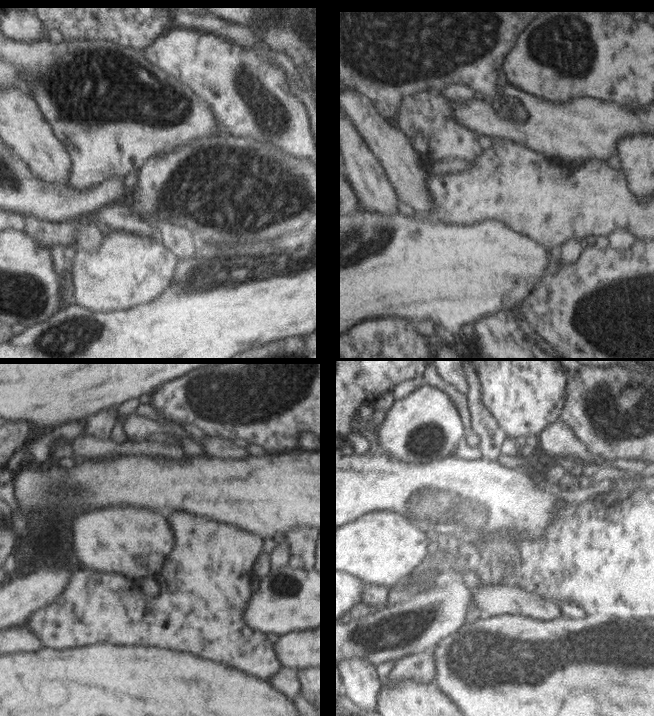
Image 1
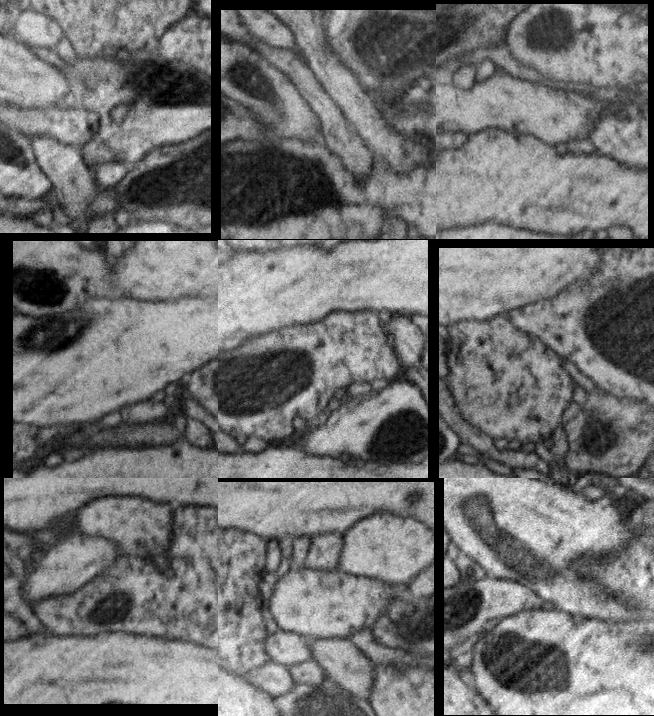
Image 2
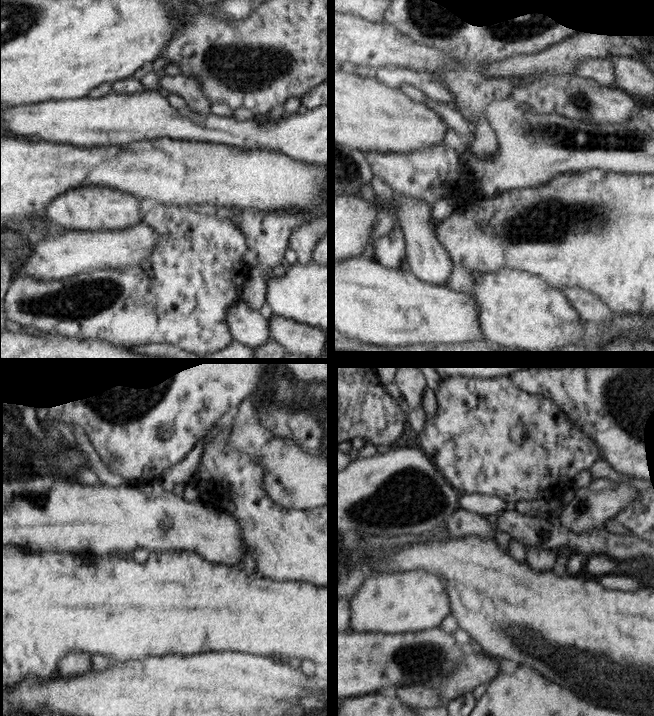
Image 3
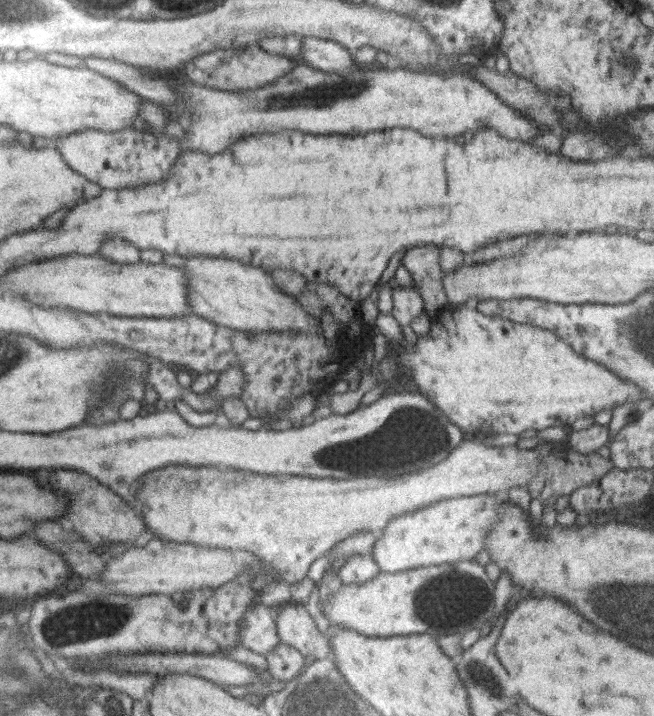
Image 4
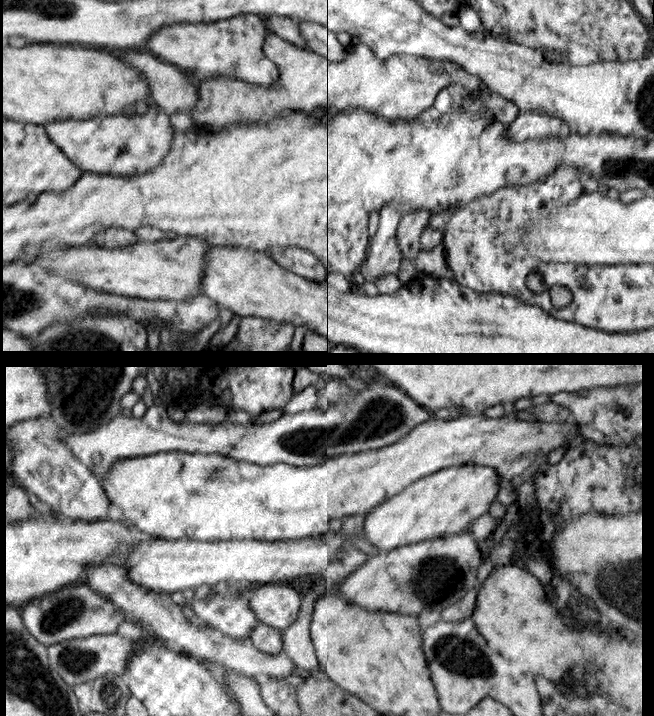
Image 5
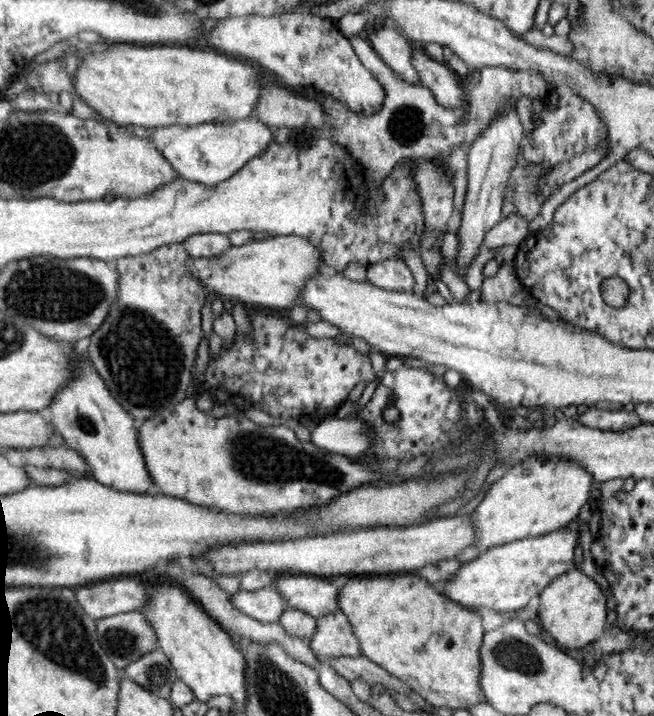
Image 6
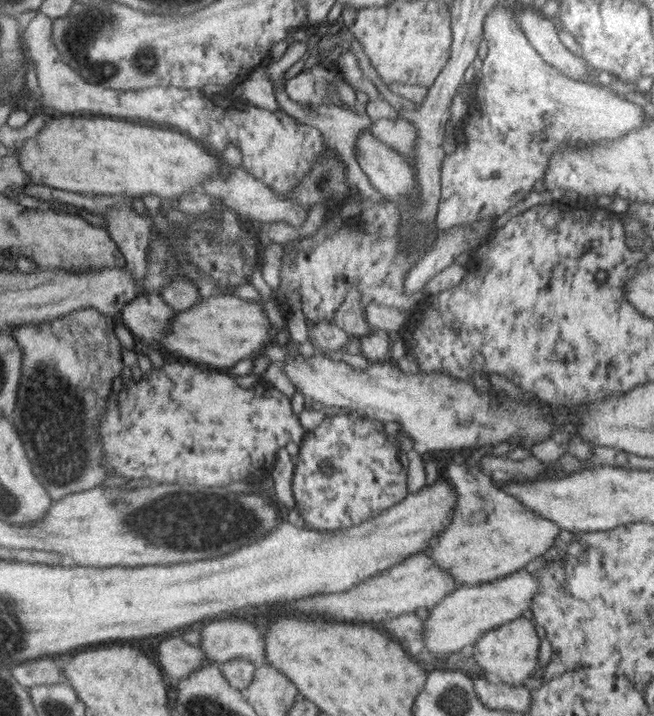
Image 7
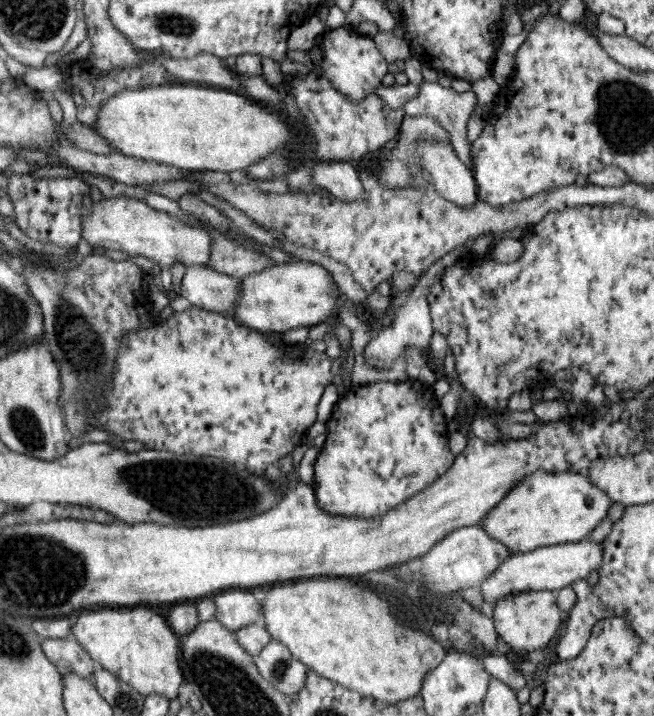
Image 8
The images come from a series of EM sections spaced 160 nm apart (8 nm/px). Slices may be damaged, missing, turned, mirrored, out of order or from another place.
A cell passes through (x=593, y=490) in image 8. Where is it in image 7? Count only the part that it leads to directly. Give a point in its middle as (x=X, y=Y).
(x=494, y=535)

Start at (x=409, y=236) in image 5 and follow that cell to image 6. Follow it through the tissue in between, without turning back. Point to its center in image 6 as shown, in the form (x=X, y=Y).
(x=514, y=230)

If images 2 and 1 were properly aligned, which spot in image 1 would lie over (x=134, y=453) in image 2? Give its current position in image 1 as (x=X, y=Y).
(x=113, y=458)

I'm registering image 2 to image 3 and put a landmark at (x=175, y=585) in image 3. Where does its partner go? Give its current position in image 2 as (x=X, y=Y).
(x=492, y=166)

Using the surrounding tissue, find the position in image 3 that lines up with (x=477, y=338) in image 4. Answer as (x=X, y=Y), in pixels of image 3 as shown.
(x=478, y=404)

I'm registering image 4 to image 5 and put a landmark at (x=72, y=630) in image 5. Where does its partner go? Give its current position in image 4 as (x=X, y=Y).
(x=82, y=638)

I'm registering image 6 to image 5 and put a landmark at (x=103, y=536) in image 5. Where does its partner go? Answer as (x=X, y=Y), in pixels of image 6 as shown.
(x=156, y=517)

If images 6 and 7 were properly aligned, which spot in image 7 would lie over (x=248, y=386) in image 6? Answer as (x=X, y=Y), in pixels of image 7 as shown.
(x=177, y=450)

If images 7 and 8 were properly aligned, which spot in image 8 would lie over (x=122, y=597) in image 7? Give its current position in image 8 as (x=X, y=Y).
(x=147, y=557)

